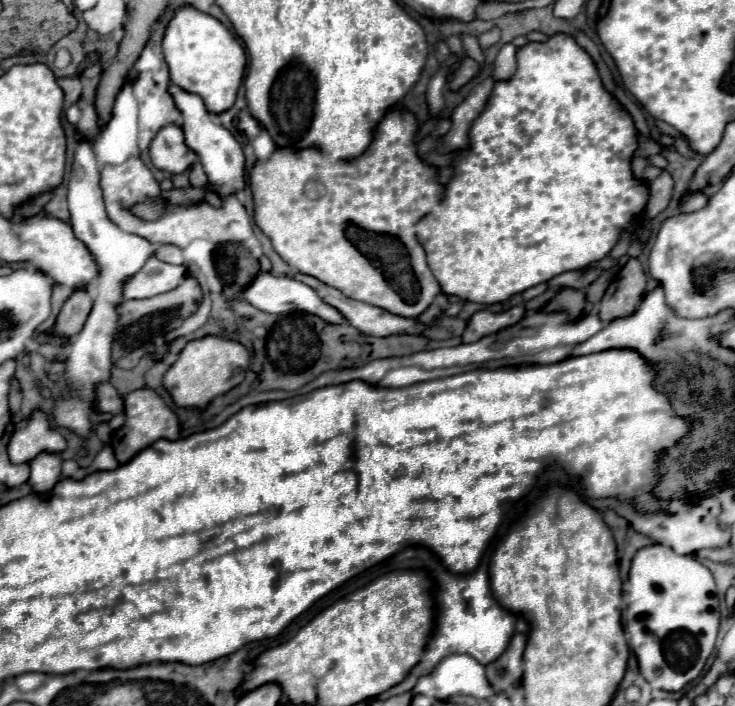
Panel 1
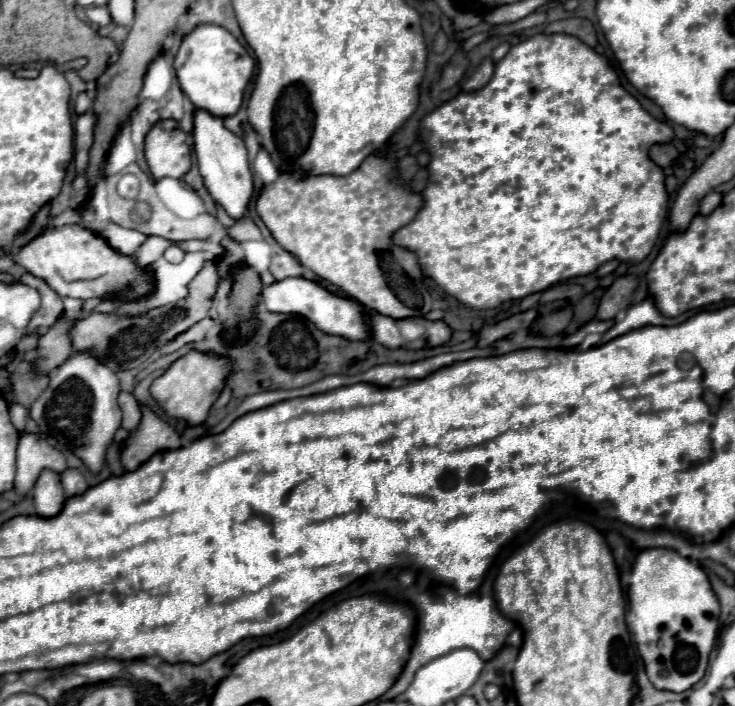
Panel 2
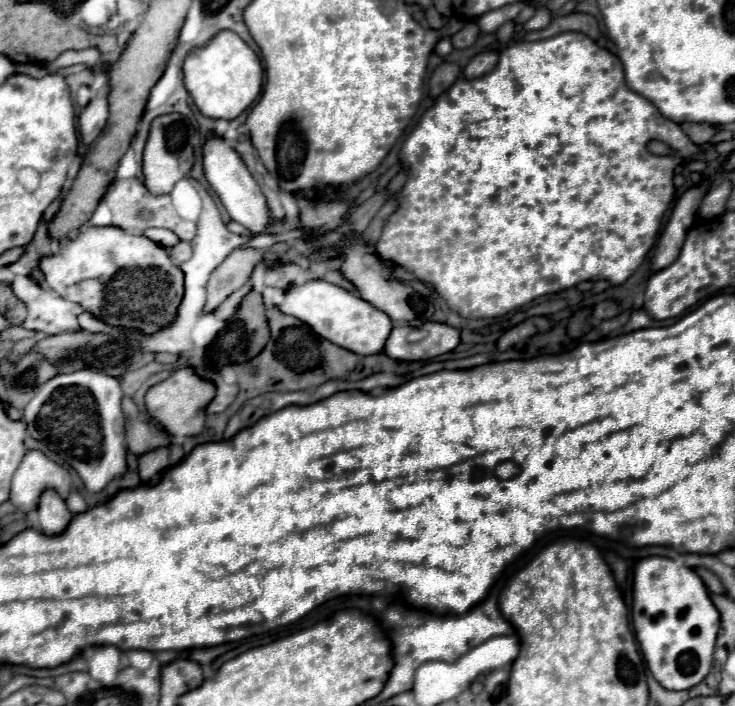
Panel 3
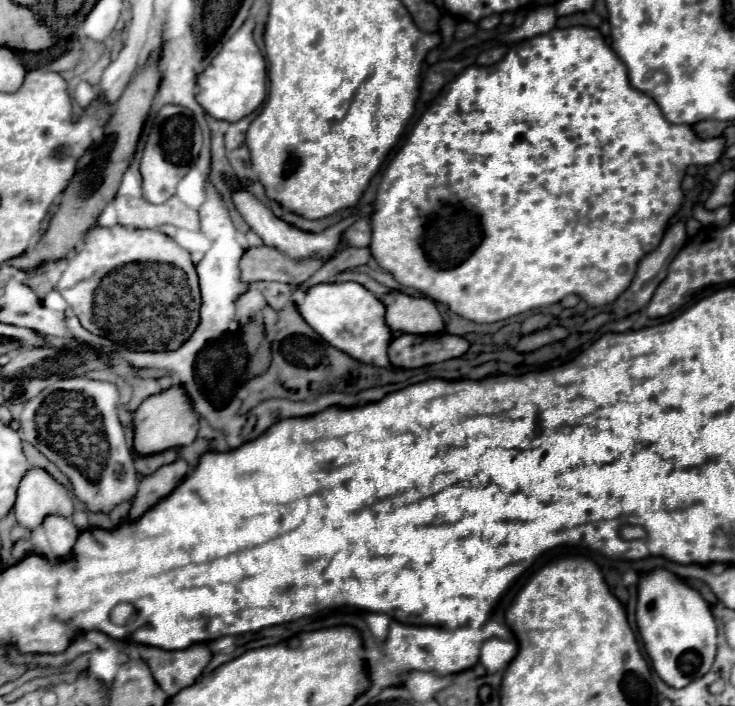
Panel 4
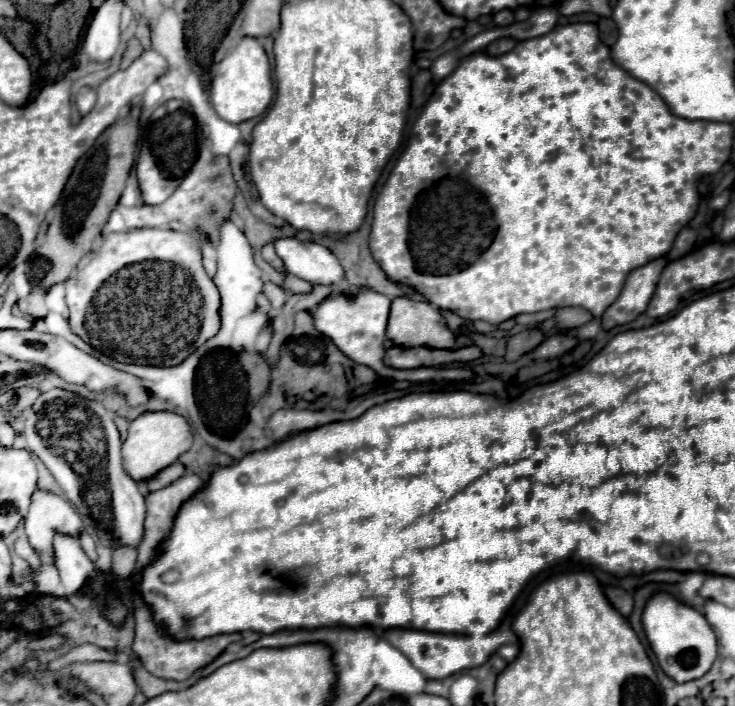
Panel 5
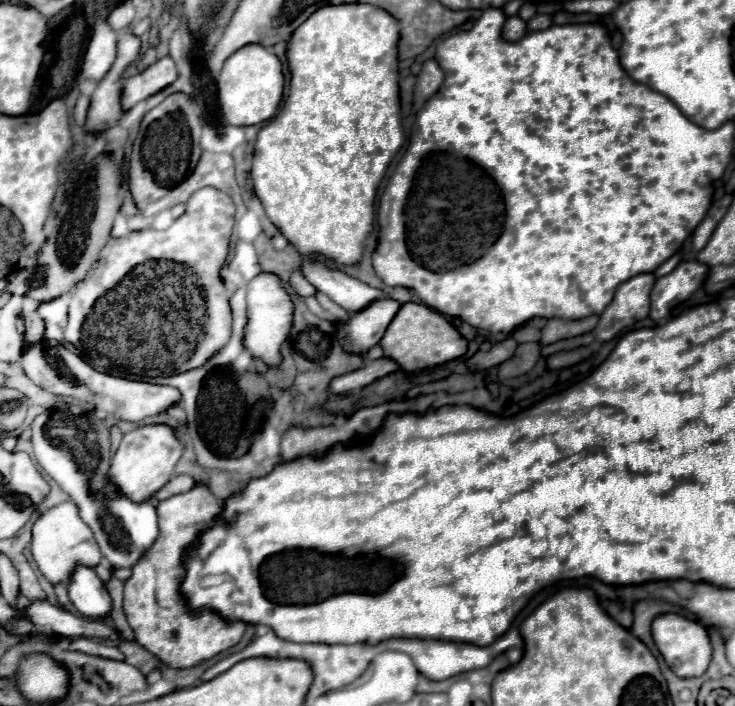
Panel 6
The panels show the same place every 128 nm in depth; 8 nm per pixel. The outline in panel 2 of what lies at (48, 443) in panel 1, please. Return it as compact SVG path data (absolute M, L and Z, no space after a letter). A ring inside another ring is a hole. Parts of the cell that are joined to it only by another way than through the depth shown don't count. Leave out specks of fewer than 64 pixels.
M22 434L18 442L16 466L18 470L16 470L14 490L18 494L28 494L32 490L32 484L36 484L36 476L40 476L44 468L52 468L52 472L60 474L68 468L64 456L34 434Z

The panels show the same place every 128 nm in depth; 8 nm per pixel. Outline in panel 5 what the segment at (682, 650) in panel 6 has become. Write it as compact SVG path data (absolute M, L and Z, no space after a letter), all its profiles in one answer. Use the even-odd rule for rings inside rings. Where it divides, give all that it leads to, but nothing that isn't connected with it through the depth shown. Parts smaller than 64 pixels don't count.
M656 594L644 608L642 624L660 668L670 678L676 682L688 682L704 676L710 670L716 658L716 632L698 610L680 604L668 594Z

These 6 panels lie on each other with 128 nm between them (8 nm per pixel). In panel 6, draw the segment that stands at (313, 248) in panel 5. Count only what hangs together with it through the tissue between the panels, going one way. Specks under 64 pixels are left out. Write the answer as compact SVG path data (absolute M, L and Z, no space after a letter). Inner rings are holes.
M306 262L302 266L302 274L330 300L340 304L348 312L360 312L368 304L372 304L378 298L384 298L386 294L378 288L372 288L340 270L326 268L324 264L310 264Z

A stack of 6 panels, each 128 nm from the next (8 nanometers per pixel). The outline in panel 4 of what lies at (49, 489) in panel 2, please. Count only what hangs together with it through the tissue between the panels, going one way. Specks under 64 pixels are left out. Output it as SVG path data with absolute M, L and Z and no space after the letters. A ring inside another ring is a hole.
M48 516L42 524L48 542L50 542L50 550L52 550L52 560L68 560L68 556L72 556L72 548L76 544L76 536L78 530L72 524L70 518L62 518L62 516Z

